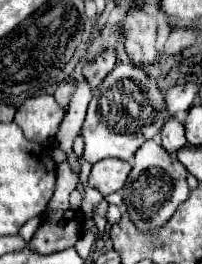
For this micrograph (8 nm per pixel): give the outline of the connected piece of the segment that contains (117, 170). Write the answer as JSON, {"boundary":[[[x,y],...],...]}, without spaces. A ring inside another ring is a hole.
{"boundary":[[[102,159],[92,165],[88,183],[106,197],[124,187],[124,181],[126,181],[130,169],[132,169],[130,163],[126,163],[122,159]]]}

